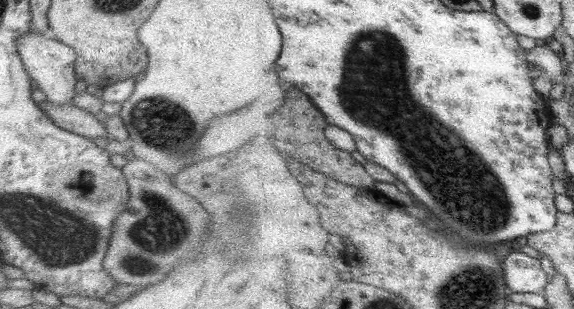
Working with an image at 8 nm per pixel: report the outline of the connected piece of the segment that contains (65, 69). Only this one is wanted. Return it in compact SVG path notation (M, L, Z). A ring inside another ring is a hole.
M33 29L28 34L18 36L16 43L18 43L18 53L33 80L34 87L40 89L47 96L47 100L54 104L72 105L72 99L77 95L75 87L78 82L74 70L76 51L71 46L62 44L56 39L46 38L43 33Z

